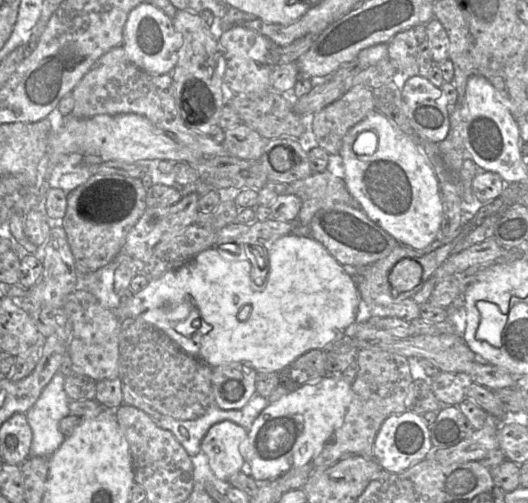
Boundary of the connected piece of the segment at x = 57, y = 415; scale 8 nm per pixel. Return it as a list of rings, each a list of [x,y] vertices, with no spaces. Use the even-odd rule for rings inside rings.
[[[55,373],[25,414],[32,431],[30,456],[50,457],[66,438],[59,429],[60,421],[70,415],[64,379],[61,373]]]

